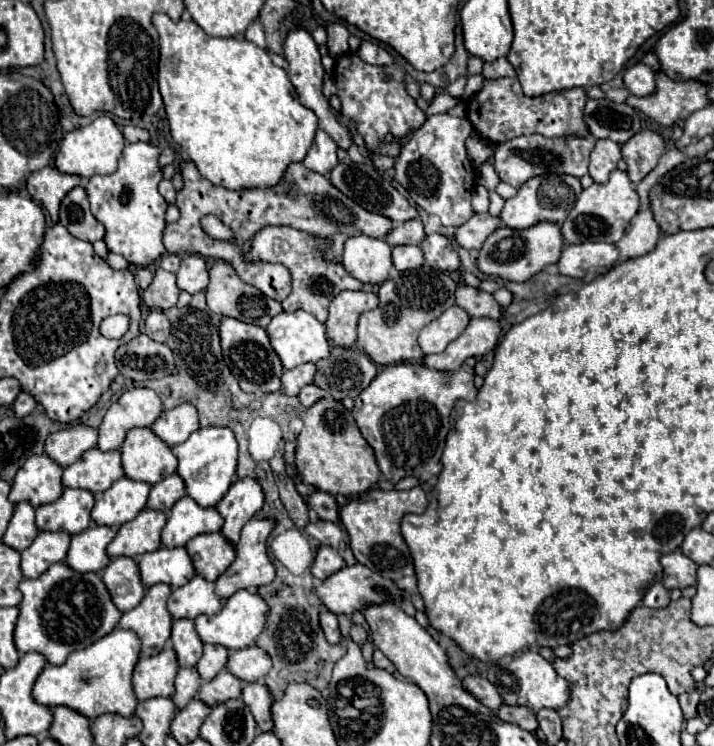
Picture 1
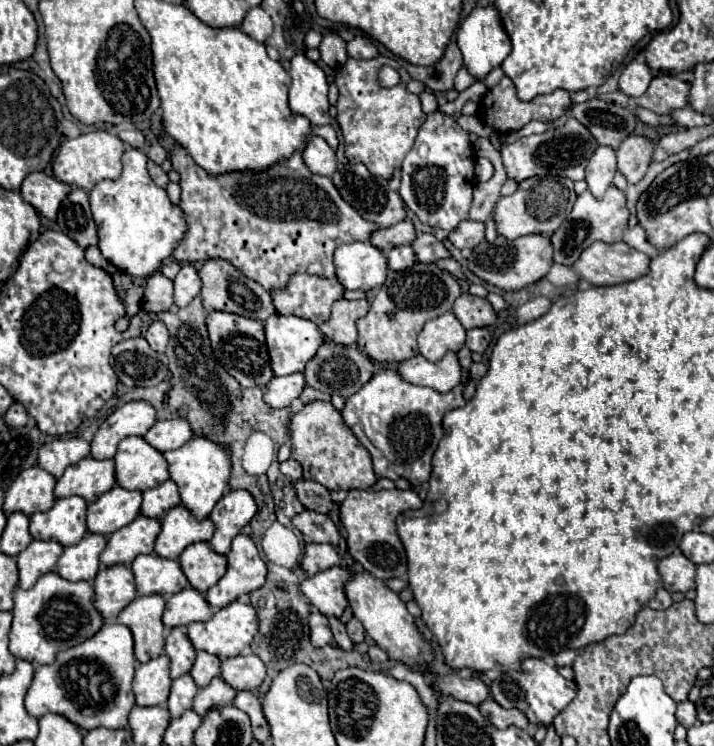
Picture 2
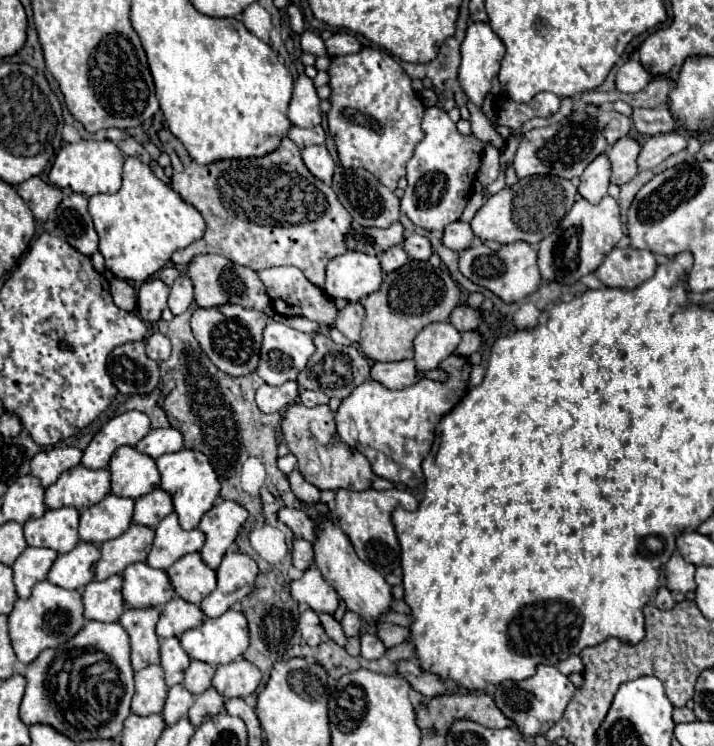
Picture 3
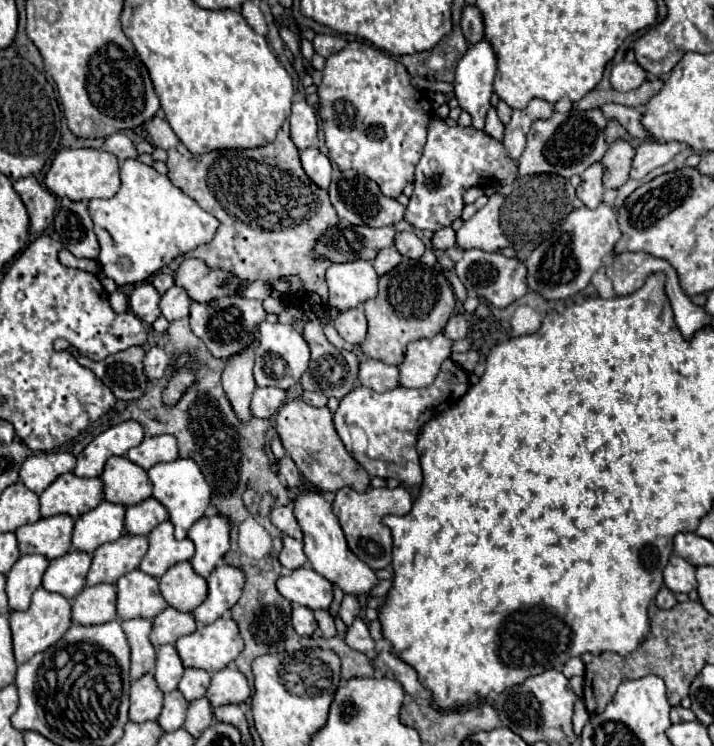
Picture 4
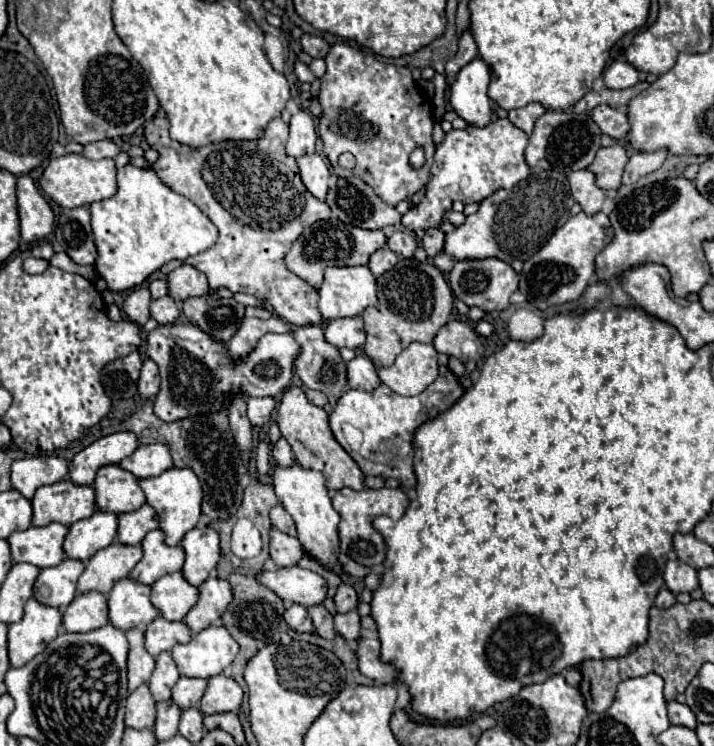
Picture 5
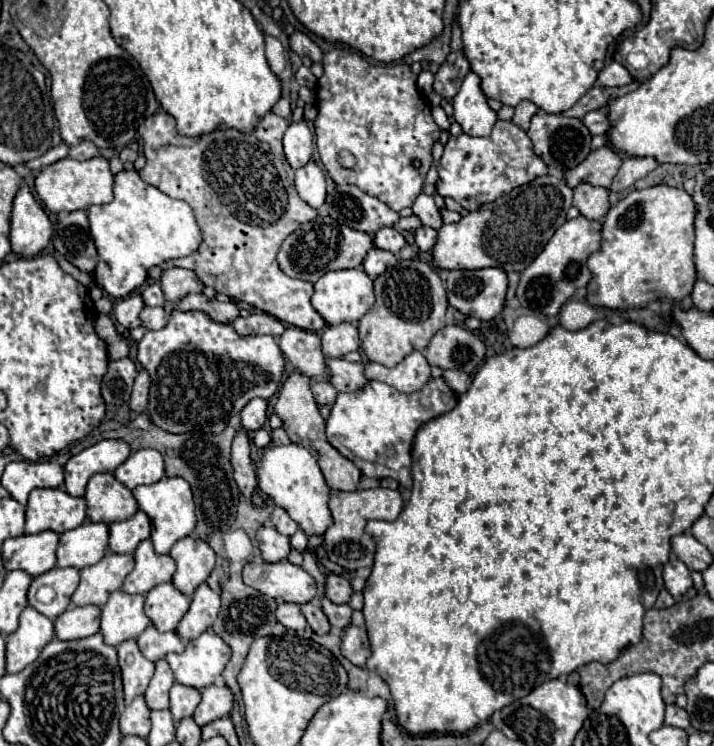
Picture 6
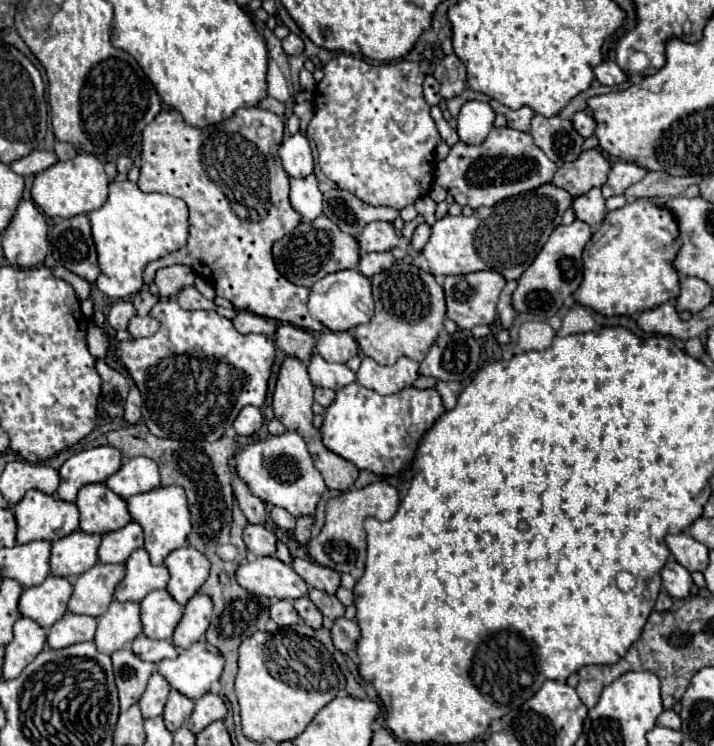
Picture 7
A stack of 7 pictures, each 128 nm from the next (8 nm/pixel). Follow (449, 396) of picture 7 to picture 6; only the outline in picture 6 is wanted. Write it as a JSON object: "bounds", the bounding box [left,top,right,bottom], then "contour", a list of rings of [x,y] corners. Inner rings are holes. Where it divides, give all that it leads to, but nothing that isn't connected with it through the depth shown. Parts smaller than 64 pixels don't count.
{"bounds":[442,370,470,394],"contour":[[[446,370],[442,374],[442,378],[446,380],[448,388],[454,392],[454,394],[464,394],[468,390],[468,382],[470,382],[470,376],[464,374],[464,372],[456,372],[456,370]]]}

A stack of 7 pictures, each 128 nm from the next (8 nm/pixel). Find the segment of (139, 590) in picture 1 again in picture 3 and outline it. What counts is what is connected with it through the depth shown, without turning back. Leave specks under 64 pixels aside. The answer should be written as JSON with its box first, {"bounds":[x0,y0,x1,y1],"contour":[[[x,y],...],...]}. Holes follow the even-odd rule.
{"bounds":[82,576,124,622],"contour":[[[110,576],[102,582],[90,582],[82,592],[84,618],[98,622],[116,622],[124,612],[120,588],[120,576]]]}

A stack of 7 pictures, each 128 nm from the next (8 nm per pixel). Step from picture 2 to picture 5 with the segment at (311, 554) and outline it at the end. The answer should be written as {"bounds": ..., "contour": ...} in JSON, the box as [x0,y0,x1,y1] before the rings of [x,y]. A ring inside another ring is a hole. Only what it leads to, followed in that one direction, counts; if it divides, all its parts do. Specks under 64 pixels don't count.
{"bounds":[270,528,304,566],"contour":[[[276,528],[270,530],[270,558],[276,566],[294,566],[302,554],[304,552],[298,538],[288,536]]]}

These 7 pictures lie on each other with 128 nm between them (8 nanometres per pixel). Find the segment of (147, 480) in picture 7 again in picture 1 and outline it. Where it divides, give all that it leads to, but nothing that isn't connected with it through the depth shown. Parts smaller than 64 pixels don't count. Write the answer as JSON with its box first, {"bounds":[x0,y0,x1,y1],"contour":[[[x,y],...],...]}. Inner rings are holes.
{"bounds":[150,404,200,446],"contour":[[[180,404],[174,410],[164,412],[150,426],[150,430],[160,440],[164,440],[168,446],[182,444],[198,428],[200,428],[200,424],[198,424],[198,412],[196,412],[196,408],[192,408],[192,404]]]}

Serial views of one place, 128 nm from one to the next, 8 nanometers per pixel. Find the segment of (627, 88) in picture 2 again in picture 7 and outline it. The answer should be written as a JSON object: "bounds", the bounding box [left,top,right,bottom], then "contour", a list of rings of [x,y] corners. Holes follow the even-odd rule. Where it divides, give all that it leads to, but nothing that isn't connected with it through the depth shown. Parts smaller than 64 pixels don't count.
{"bounds":[594,60,626,86],"contour":[[[606,60],[602,64],[598,64],[594,68],[594,74],[596,74],[596,80],[600,84],[606,84],[606,86],[614,86],[614,84],[622,84],[626,80],[626,72],[620,70],[620,66],[612,60]]]}

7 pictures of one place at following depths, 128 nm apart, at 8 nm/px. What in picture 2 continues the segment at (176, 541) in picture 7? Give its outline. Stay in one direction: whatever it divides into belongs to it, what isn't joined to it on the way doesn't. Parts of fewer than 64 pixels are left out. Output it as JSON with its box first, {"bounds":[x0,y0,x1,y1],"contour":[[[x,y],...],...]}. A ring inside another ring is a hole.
{"bounds":[164,436,230,520],"contour":[[[200,436],[200,438],[192,438],[178,450],[164,452],[164,458],[168,462],[170,480],[176,482],[178,486],[182,506],[188,508],[196,516],[196,520],[204,520],[212,512],[216,502],[222,498],[224,490],[228,488],[228,476],[230,476],[228,450]]]}

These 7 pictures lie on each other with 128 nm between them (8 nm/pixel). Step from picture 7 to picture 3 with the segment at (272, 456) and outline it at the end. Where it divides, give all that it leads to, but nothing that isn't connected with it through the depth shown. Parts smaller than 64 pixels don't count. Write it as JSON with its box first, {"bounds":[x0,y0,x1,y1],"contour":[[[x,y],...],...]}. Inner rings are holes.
{"bounds":[312,514,392,624],"contour":[[[318,514],[312,520],[316,522],[316,530],[314,530],[316,538],[312,542],[312,546],[314,546],[314,566],[322,572],[324,580],[330,586],[336,588],[338,596],[346,602],[348,610],[360,614],[370,624],[378,624],[378,616],[384,614],[384,612],[388,612],[390,604],[392,604],[390,584],[384,580],[384,576],[378,570],[374,570],[372,566],[364,564],[356,556],[350,540],[348,540],[348,536],[326,514]]]}

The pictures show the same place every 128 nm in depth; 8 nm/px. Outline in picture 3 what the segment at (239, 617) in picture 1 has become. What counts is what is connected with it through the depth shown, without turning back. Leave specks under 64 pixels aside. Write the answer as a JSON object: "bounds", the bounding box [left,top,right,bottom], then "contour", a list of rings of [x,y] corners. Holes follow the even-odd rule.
{"bounds":[180,610,248,666],"contour":[[[228,610],[220,618],[216,618],[216,620],[206,618],[200,628],[184,632],[180,636],[180,644],[192,660],[200,660],[200,662],[206,662],[212,666],[228,664],[228,662],[234,662],[238,656],[242,656],[244,650],[248,648],[248,622],[244,620],[242,612]]]}

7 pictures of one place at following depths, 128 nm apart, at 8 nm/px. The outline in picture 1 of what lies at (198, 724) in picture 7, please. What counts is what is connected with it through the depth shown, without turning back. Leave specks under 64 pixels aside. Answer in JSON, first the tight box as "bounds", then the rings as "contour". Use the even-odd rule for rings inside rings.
{"bounds":[228,646,272,682],"contour":[[[248,646],[236,652],[228,654],[228,672],[240,678],[242,682],[258,682],[262,680],[268,670],[272,668],[272,660],[268,660],[268,654],[258,646]]]}

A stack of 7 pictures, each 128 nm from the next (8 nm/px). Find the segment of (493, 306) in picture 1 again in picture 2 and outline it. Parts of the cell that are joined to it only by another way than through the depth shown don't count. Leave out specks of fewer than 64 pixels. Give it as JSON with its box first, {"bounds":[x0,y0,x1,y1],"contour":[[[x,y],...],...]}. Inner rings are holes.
{"bounds":[452,294,496,330],"contour":[[[462,294],[456,300],[452,312],[466,330],[484,328],[484,326],[494,324],[496,320],[496,312],[492,310],[490,302],[486,298],[476,298],[472,294]]]}

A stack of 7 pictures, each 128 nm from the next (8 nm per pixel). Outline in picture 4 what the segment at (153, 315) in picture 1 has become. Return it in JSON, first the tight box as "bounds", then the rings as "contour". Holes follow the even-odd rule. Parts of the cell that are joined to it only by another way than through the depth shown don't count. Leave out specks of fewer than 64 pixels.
{"bounds":[144,346,170,380],"contour":[[[160,346],[150,348],[144,356],[144,374],[146,374],[146,378],[148,380],[160,380],[164,376],[164,370],[166,370],[168,362],[170,362],[170,358],[168,358],[164,348],[160,348]]]}

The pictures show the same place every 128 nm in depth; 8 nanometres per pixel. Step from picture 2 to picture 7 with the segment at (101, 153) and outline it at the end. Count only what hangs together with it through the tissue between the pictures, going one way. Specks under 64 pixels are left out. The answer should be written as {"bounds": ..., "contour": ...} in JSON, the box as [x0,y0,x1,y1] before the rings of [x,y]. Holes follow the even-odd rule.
{"bounds":[32,154,108,218],"contour":[[[76,154],[72,160],[56,162],[44,172],[36,174],[32,184],[32,200],[34,204],[50,218],[72,218],[78,214],[88,214],[104,204],[108,198],[108,176],[104,172],[102,162],[92,154]]]}

